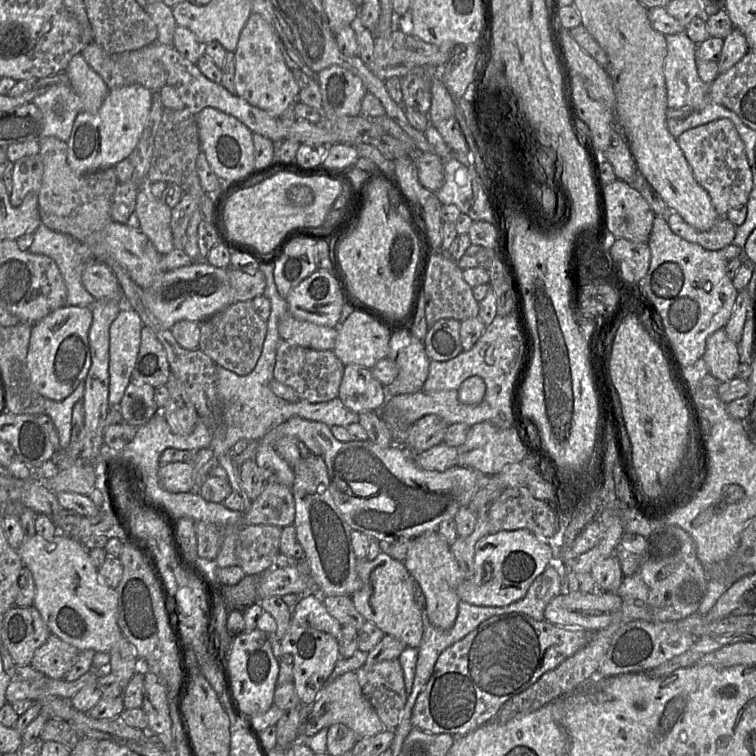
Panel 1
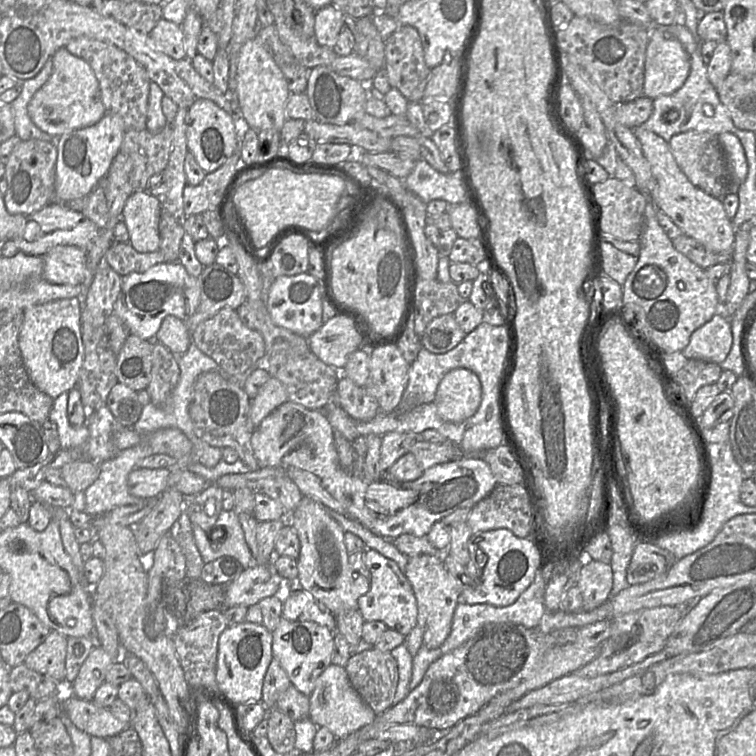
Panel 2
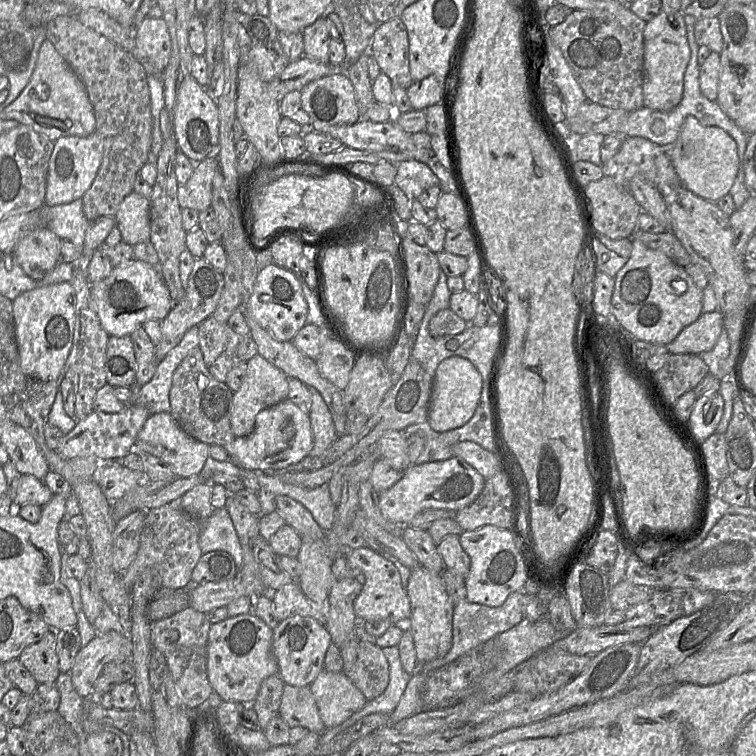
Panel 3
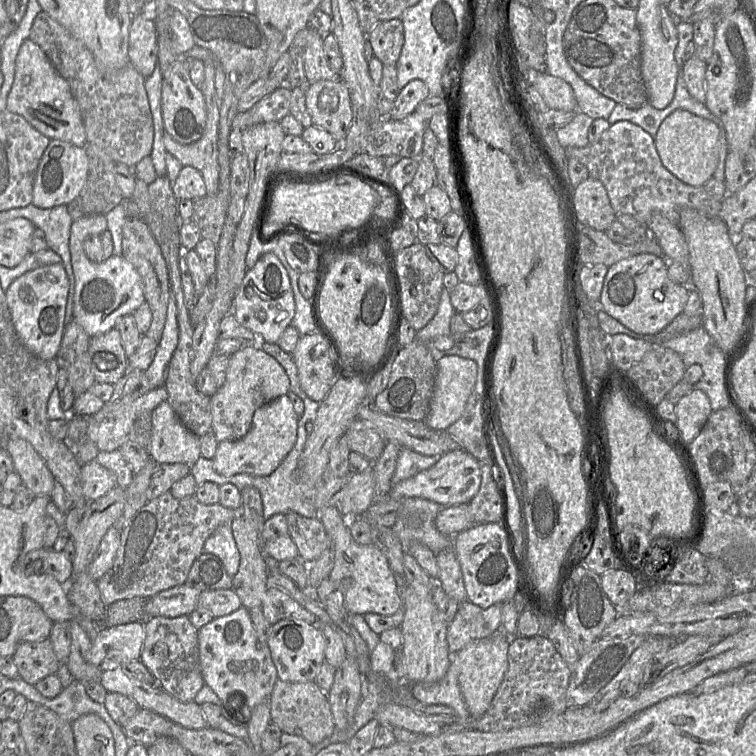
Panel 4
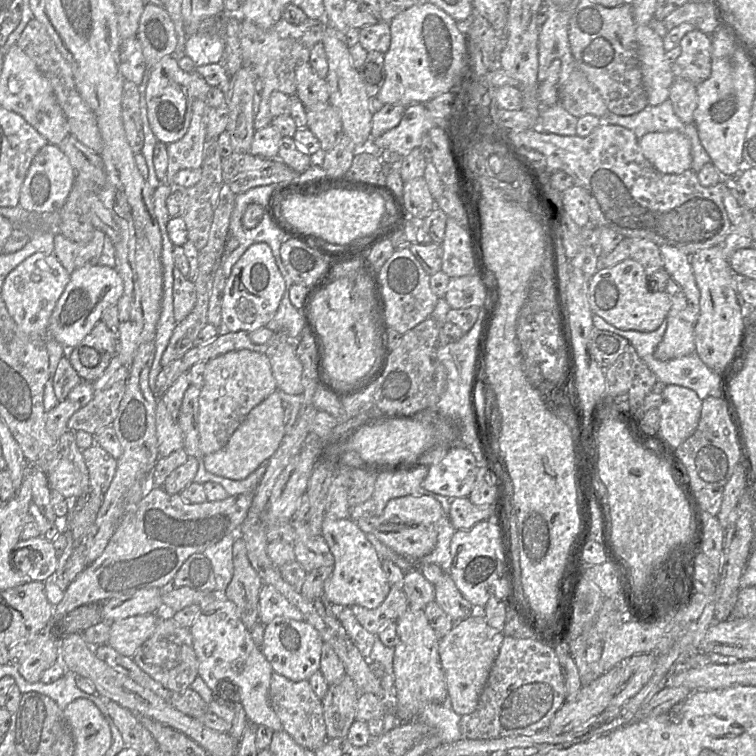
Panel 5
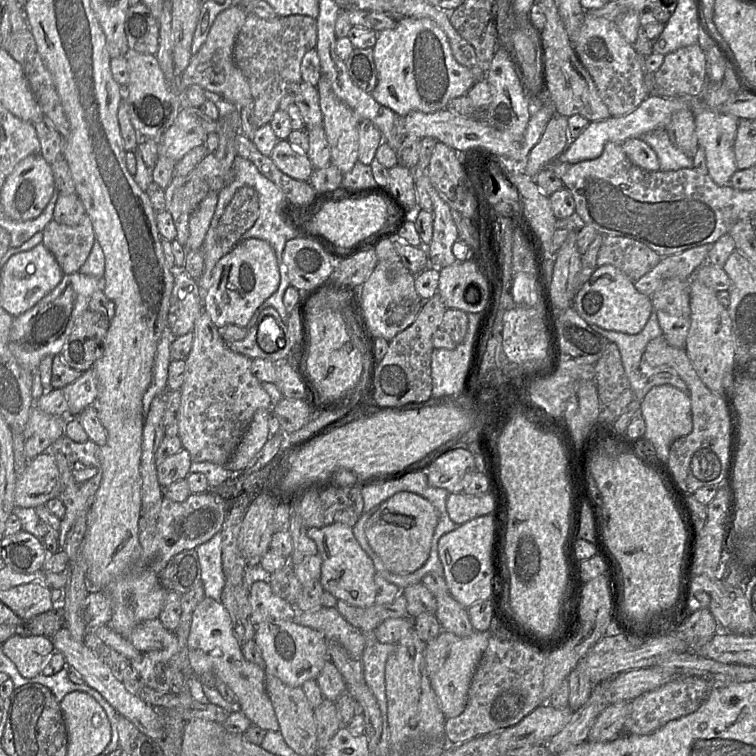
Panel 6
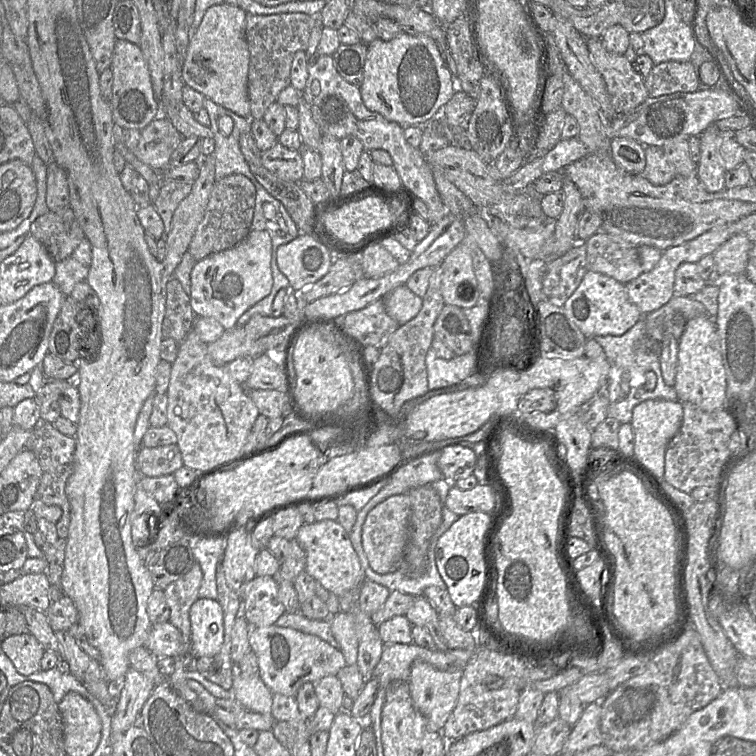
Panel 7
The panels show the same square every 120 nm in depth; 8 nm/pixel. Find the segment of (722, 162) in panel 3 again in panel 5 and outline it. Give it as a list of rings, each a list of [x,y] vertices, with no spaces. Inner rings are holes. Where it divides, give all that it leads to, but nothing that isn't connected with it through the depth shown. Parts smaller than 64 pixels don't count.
[[[680,132],[648,133],[638,143],[644,157],[664,174],[681,174],[691,169],[691,143]]]

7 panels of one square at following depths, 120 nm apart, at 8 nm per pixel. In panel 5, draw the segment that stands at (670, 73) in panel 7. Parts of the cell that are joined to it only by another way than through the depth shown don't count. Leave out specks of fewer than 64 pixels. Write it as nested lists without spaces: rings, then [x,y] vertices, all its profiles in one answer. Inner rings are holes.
[[[695,28],[679,45],[681,55],[672,64],[674,76],[685,78],[696,86],[707,80],[711,74],[712,35]]]

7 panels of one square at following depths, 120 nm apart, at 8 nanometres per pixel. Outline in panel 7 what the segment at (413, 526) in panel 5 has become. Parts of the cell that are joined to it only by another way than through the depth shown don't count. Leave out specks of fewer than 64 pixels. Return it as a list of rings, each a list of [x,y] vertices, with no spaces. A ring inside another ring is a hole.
[[[393,495],[375,506],[366,516],[362,527],[362,546],[371,568],[380,574],[398,569],[409,537],[409,514],[411,502],[409,495]]]

